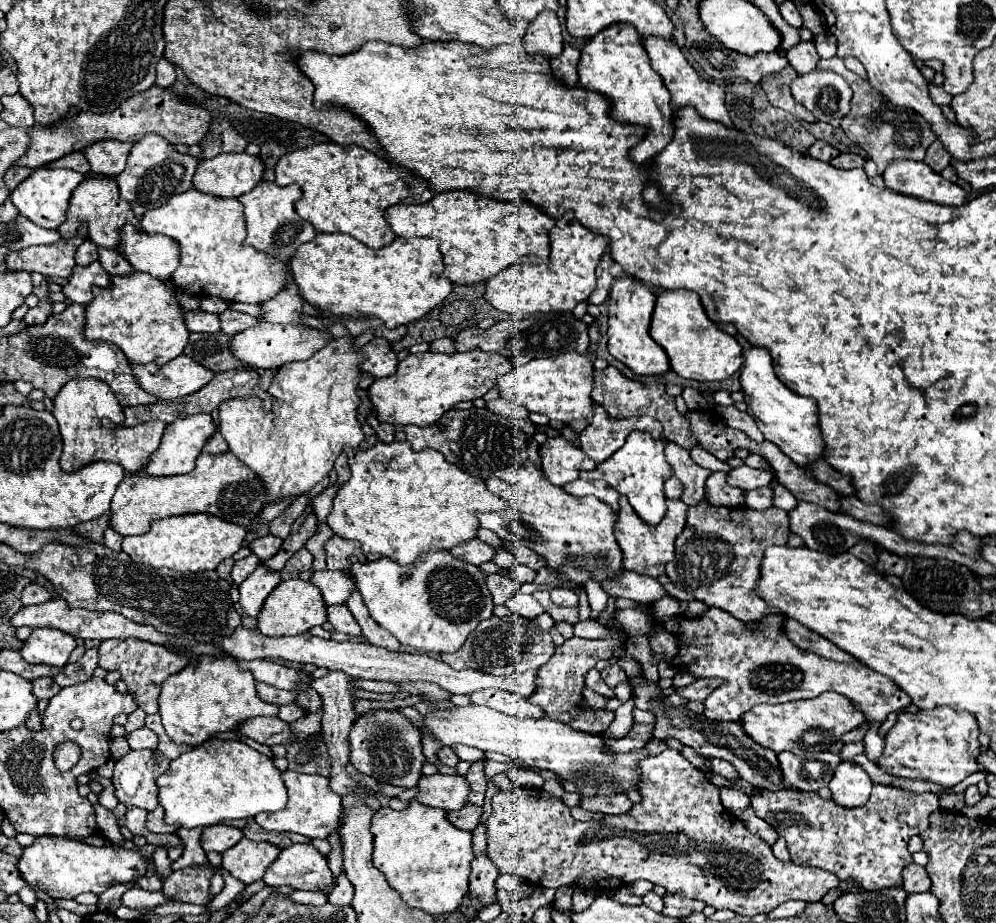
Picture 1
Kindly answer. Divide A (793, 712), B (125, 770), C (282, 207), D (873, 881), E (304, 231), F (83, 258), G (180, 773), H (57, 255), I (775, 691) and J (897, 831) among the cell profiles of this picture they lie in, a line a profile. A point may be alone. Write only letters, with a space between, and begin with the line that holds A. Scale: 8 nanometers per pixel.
A
B
C E
D J
F
G
H
I

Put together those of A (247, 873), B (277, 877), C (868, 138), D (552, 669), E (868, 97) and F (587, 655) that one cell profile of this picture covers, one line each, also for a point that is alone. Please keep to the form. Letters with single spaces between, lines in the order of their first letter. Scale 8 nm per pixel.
A
B
C E
D F

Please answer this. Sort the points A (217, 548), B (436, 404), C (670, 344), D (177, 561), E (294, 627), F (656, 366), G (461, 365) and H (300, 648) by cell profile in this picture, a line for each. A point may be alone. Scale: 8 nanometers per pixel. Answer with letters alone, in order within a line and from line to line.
A D
B G
C
E
F
H

